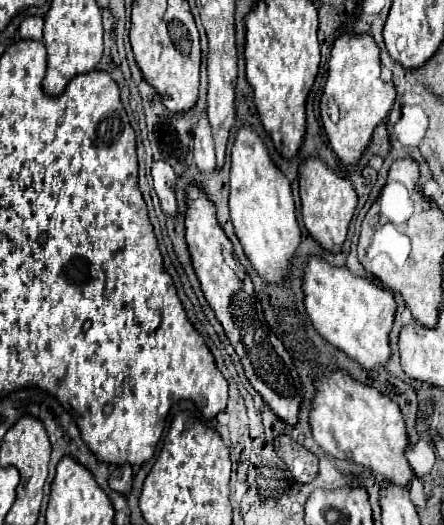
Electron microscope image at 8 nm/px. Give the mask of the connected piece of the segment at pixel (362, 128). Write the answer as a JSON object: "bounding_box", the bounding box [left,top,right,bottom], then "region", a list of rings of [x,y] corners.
{"bounding_box":[320,32,396,166],"region":[[[348,32],[340,34],[334,40],[330,52],[328,76],[320,98],[320,116],[332,150],[340,156],[340,160],[346,166],[354,166],[360,162],[360,156],[368,146],[374,128],[380,122],[386,122],[394,98],[396,98],[394,84],[382,80],[382,64],[374,38],[370,34],[362,36]]]}

